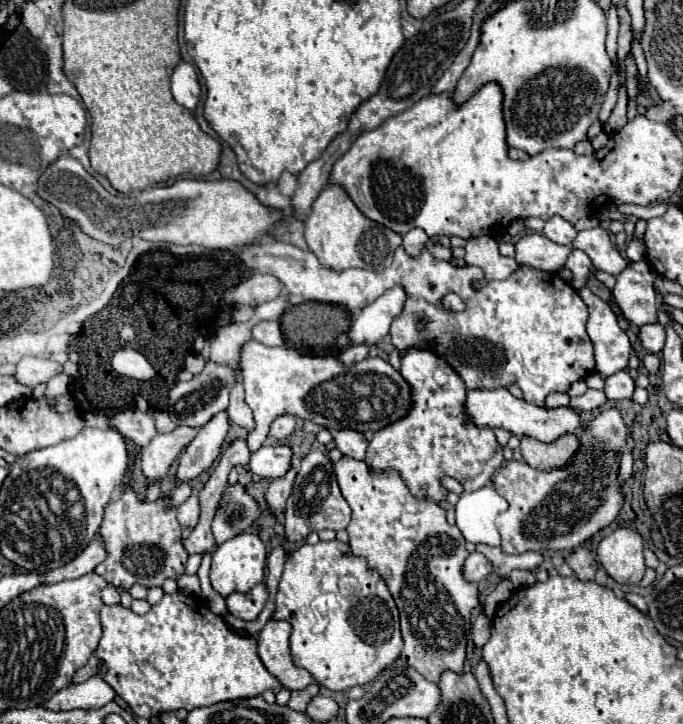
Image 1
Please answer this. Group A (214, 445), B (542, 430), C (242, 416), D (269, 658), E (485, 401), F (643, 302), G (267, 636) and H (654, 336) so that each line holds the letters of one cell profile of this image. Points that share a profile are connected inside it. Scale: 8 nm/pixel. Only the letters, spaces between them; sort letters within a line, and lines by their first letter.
A
B E
C
D G
F
H

